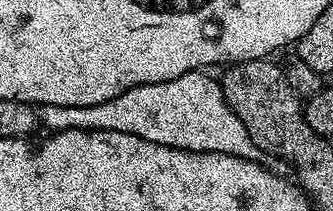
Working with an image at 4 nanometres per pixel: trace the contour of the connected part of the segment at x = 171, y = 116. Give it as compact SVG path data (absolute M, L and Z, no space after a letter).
M206 70L190 71L173 81L146 83L137 85L101 105L88 107L45 107L37 111L40 124L48 132L54 133L65 129L82 131L100 131L117 129L121 133L134 133L144 136L157 145L169 145L186 151L216 151L234 149L241 142L239 119L223 96L223 89L218 78L215 79Z

